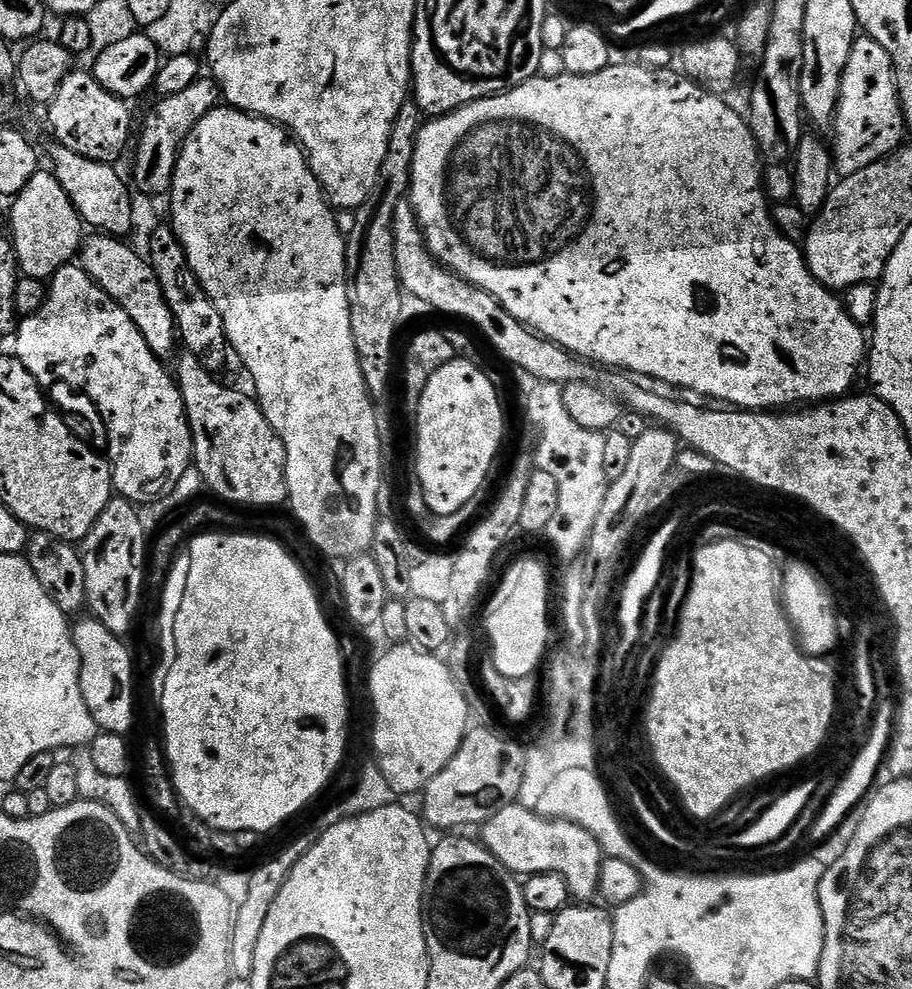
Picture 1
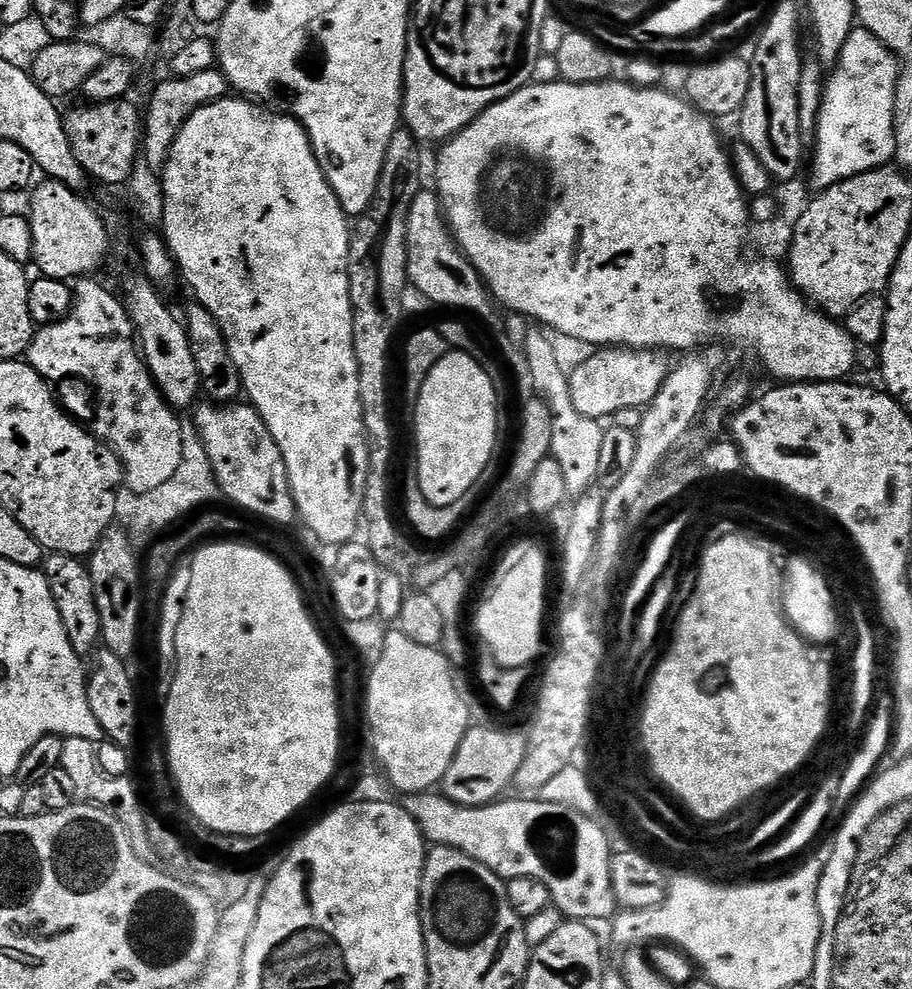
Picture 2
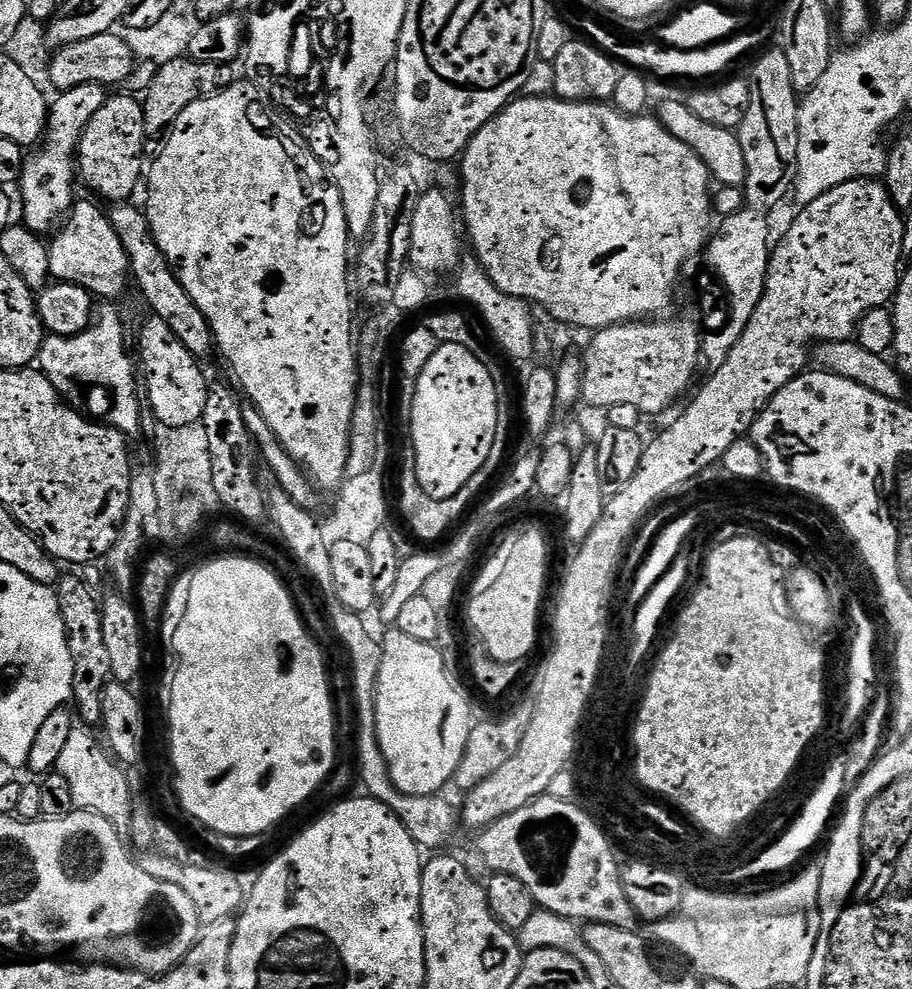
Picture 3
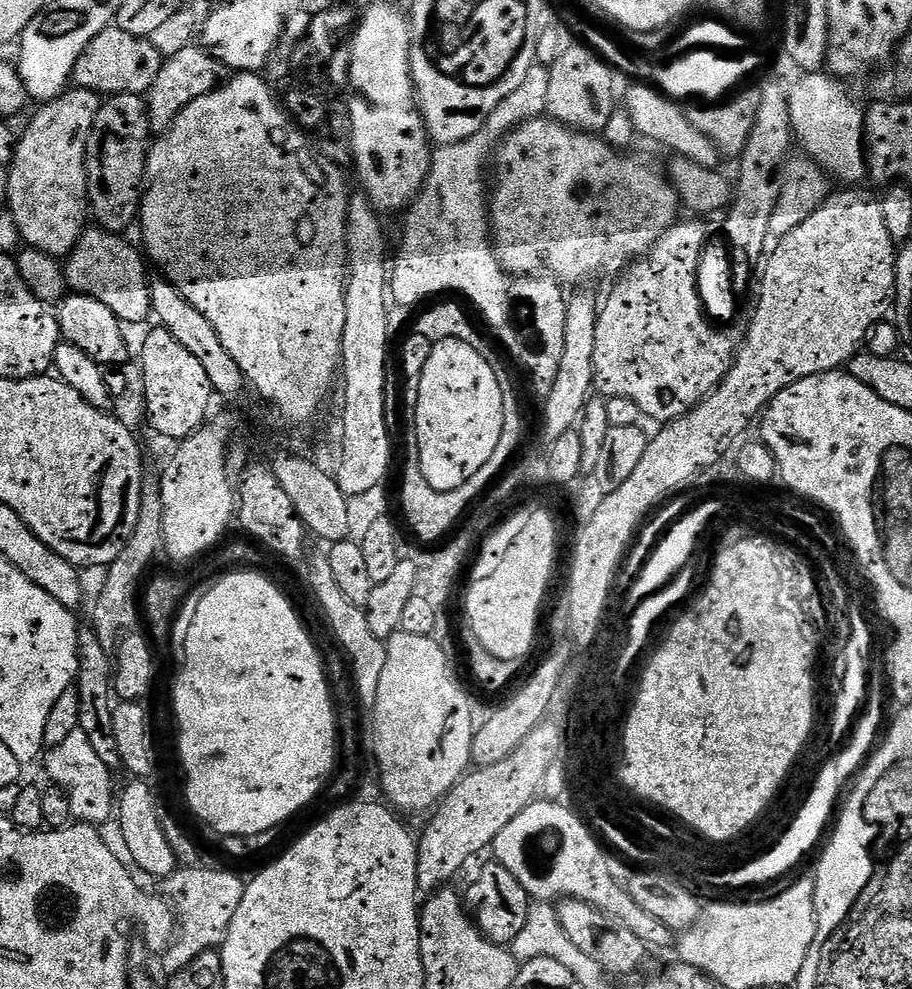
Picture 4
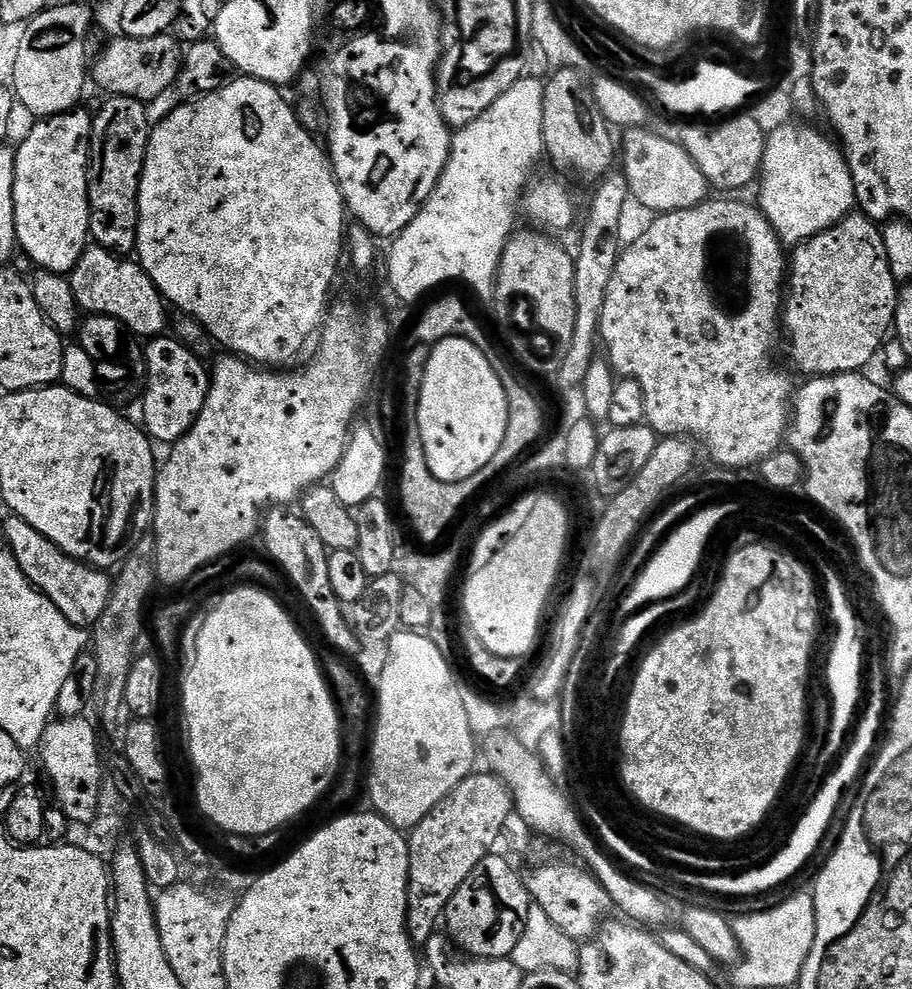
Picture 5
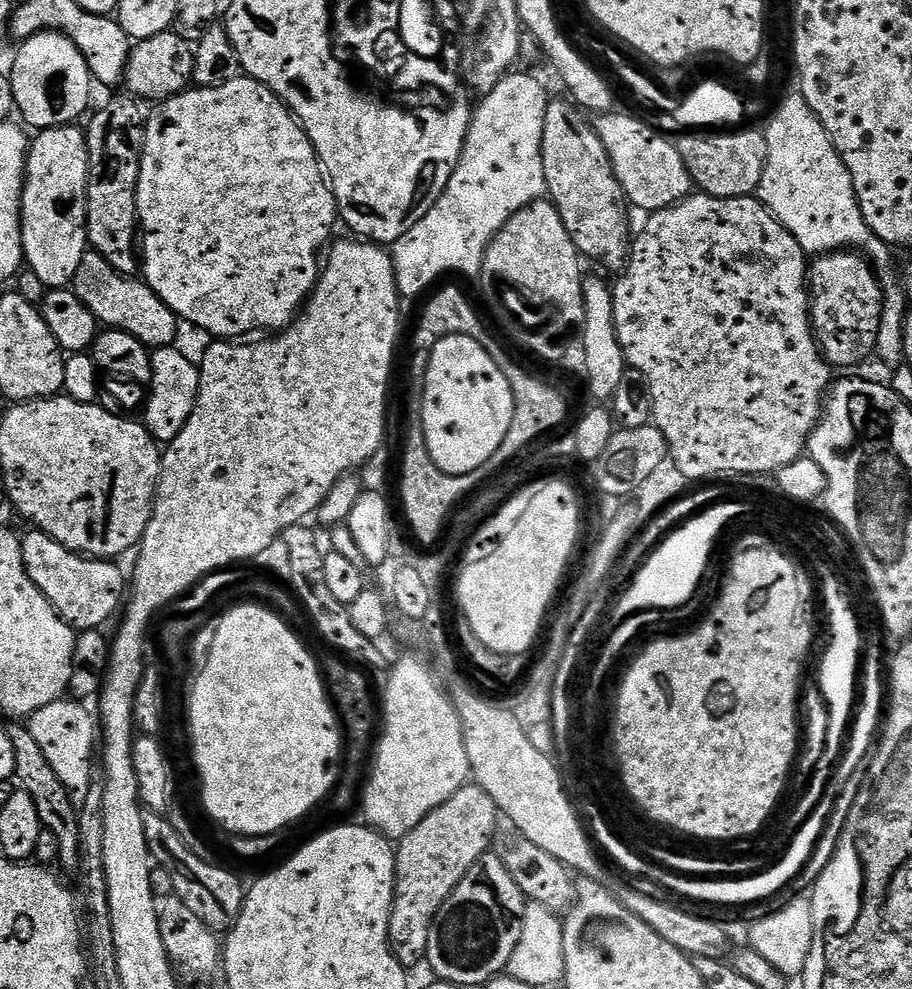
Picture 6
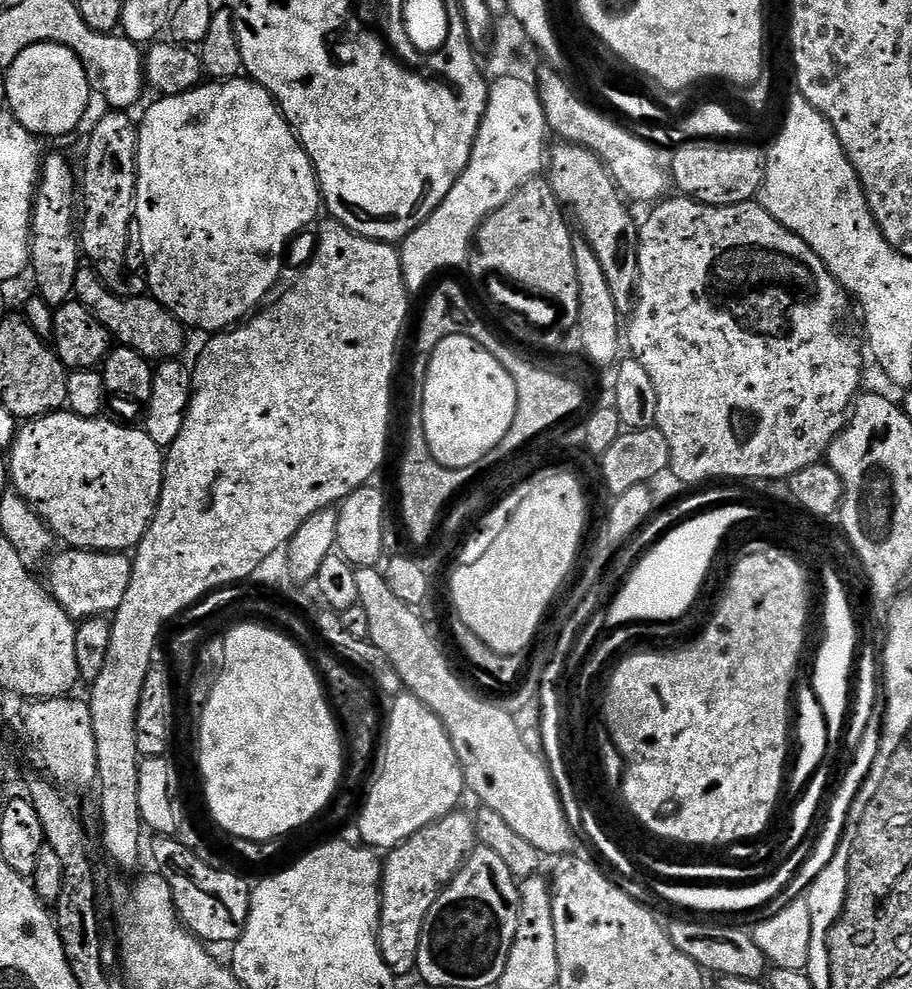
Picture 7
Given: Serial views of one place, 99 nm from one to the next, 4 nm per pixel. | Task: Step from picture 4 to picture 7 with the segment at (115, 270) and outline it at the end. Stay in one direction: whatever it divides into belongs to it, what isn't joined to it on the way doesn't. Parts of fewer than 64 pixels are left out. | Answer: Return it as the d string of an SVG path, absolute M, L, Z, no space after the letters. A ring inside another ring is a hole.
M90 266L81 267L74 278L75 303L86 306L98 322L107 328L113 337L116 336L121 345L130 350L138 350L148 360L159 362L179 357L184 348L185 325L177 320L173 312L167 312L164 307L152 299L151 295L119 296L100 282L98 274Z

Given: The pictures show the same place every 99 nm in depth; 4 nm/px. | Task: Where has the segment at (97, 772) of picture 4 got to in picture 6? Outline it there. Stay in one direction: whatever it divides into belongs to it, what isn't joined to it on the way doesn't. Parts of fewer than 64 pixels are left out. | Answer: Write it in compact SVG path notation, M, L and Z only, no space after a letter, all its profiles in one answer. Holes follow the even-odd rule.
M61 698L50 702L50 706L42 706L42 710L26 720L30 734L34 734L42 754L46 754L46 762L50 762L62 786L66 786L66 794L70 794L78 806L86 802L94 771L92 755L98 752L98 720L93 709L91 712L88 707L87 703L75 698Z

